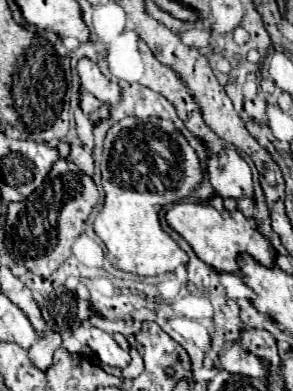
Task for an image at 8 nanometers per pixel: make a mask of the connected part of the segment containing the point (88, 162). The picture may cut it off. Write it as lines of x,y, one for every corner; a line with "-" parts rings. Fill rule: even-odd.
74,143
74,145
70,145
70,157
68,159
72,159
76,163
76,167
80,167
86,175
92,175
94,161
92,161
92,153
88,149

